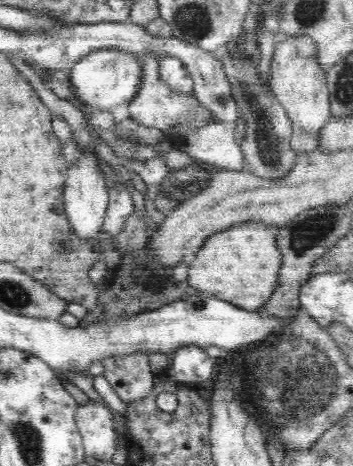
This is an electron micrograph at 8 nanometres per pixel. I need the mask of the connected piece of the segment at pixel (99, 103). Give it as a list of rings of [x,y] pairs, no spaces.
[[[103,48],[91,54],[85,54],[71,69],[71,83],[76,94],[88,106],[111,113],[115,123],[132,118],[129,114],[129,101],[137,94],[142,81],[140,58],[131,52],[123,52],[118,48]]]

